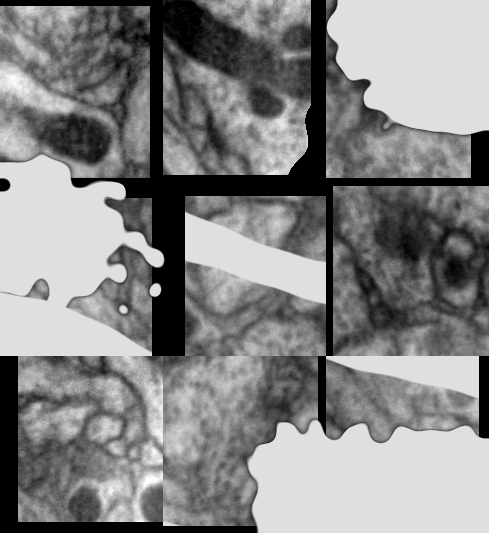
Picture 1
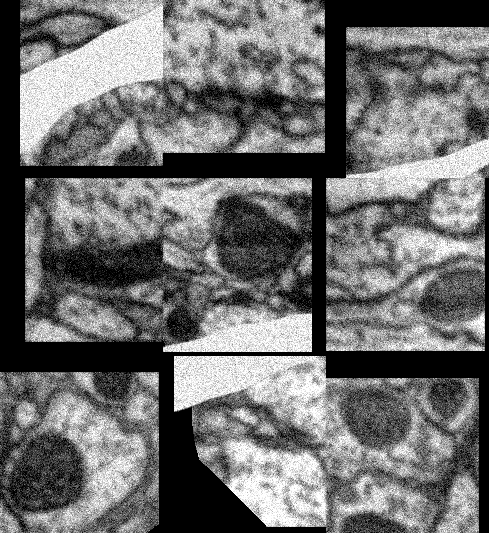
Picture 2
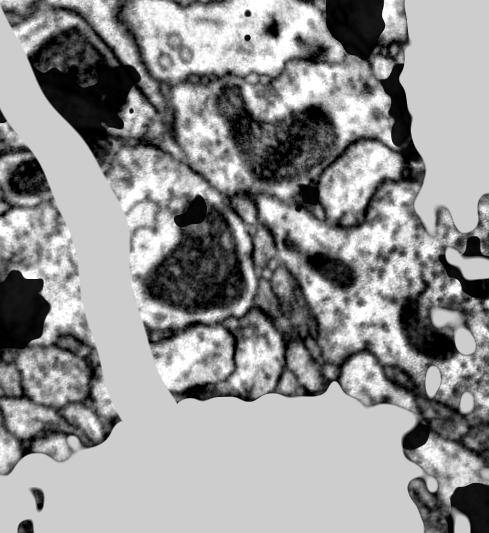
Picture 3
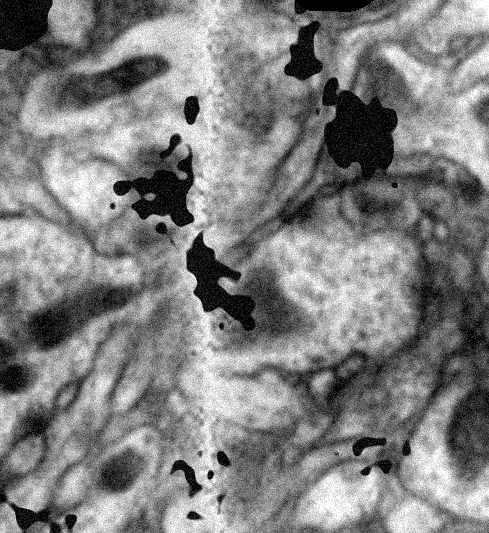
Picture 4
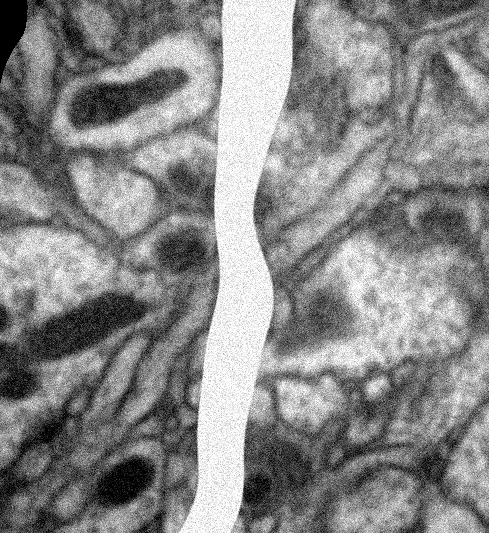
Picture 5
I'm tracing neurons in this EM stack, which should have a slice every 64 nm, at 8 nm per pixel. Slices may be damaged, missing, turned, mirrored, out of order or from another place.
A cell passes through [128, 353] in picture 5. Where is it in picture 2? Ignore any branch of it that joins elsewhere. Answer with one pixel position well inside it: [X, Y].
[99, 319]

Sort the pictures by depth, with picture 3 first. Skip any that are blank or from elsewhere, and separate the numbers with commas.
3, 4, 5, 1, 2

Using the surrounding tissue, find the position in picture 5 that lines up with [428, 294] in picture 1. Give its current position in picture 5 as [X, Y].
[393, 435]

